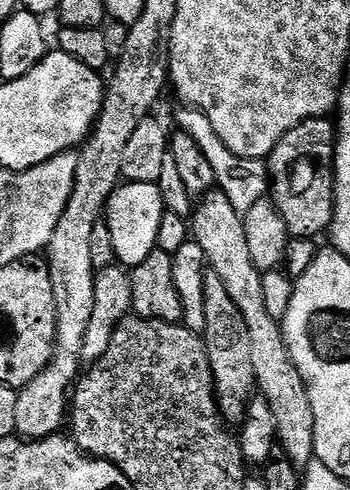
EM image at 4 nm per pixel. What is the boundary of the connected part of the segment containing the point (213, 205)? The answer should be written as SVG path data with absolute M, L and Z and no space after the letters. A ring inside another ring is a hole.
M210 189L194 204L191 239L203 247L206 266L212 273L219 275L219 279L223 279L227 295L231 295L235 307L239 307L243 323L247 323L247 335L251 338L251 363L255 367L257 380L256 392L267 399L271 407L280 452L297 470L304 471L315 459L315 411L311 411L311 399L307 395L303 375L299 375L299 367L295 367L291 359L291 351L281 332L281 322L267 315L267 307L263 304L262 274L255 267L251 251L247 248L244 216L231 207L231 201L222 189Z

